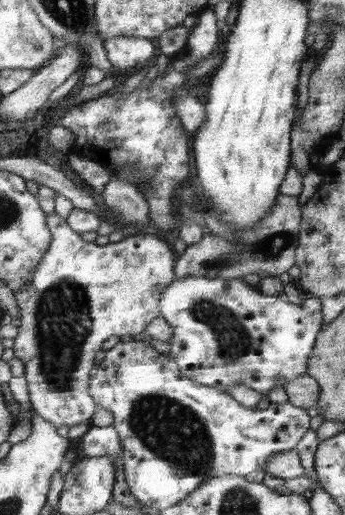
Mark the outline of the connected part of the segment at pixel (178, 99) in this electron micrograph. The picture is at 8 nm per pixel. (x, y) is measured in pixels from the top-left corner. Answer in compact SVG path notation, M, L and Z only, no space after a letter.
M175 90L175 109L179 112L184 128L196 136L198 131L207 123L208 113L205 102L191 96L188 90Z

